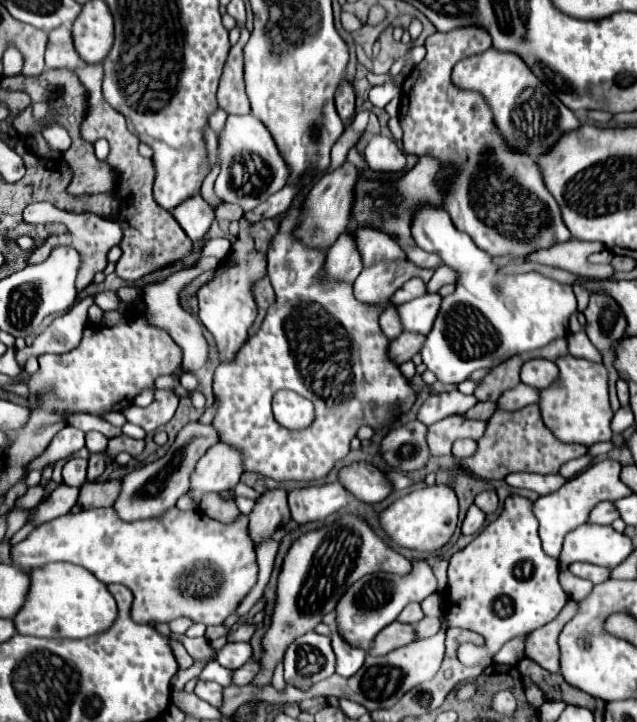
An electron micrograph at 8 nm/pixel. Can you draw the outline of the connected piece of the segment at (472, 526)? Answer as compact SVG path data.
M473 504L469 510L467 510L467 516L463 520L463 526L461 526L461 532L463 534L477 534L479 528L483 526L485 522L485 514Z

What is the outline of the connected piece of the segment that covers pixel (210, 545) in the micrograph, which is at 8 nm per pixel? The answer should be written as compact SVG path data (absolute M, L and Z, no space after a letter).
M177 506L169 508L165 514L161 514L161 518L135 522L121 520L115 508L93 508L79 514L65 514L41 524L25 540L11 546L11 560L25 572L49 562L71 562L87 568L103 584L123 584L133 592L131 618L139 624L171 622L185 616L193 622L215 626L223 624L225 618L237 610L239 602L257 584L259 568L255 560L253 540L249 540L247 524L249 520L245 514L239 514L233 524L221 524L203 512L183 512Z

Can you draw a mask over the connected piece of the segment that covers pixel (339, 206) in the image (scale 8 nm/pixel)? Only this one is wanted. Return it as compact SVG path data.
M345 162L343 166L339 166L337 170L327 172L325 176L321 176L315 186L311 188L305 204L303 204L303 222L297 228L297 236L307 242L309 246L333 246L333 242L337 240L337 236L341 232L347 230L349 224L349 208L353 206L353 184L357 182L359 170L351 164Z

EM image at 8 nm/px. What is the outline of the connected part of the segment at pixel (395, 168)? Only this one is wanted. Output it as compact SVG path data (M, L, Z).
M375 136L365 148L365 160L373 172L401 174L405 170L405 154L387 136Z

